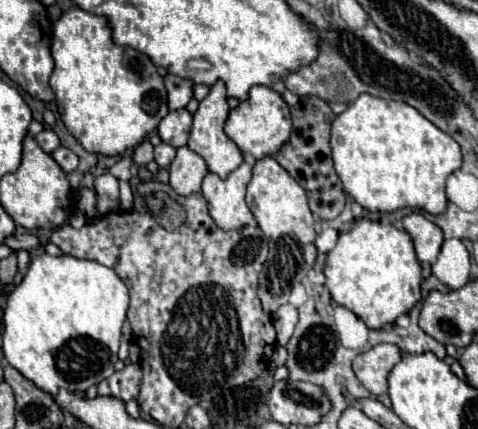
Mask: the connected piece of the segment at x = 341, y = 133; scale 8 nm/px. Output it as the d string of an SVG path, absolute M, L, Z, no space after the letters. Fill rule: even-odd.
M359 95L359 99L353 101L353 103L347 107L347 111L343 111L341 115L335 117L333 127L331 127L331 149L335 151L335 157L333 157L333 161L335 161L335 171L337 171L339 179L341 179L341 185L343 185L345 195L347 195L349 199L357 201L363 209L367 209L367 211L371 211L371 213L395 213L395 211L399 211L399 209L411 207L411 209L423 209L423 211L427 211L427 213L431 213L431 215L441 215L441 213L445 211L445 207L447 207L447 197L445 197L445 191L443 191L445 181L447 181L447 177L449 177L455 169L461 167L461 149L459 149L459 145L455 143L455 139L451 139L447 133L439 131L431 121L427 121L427 119L425 119L417 109L413 109L411 105L399 103L399 101L379 99L379 97L373 97L373 95Z

